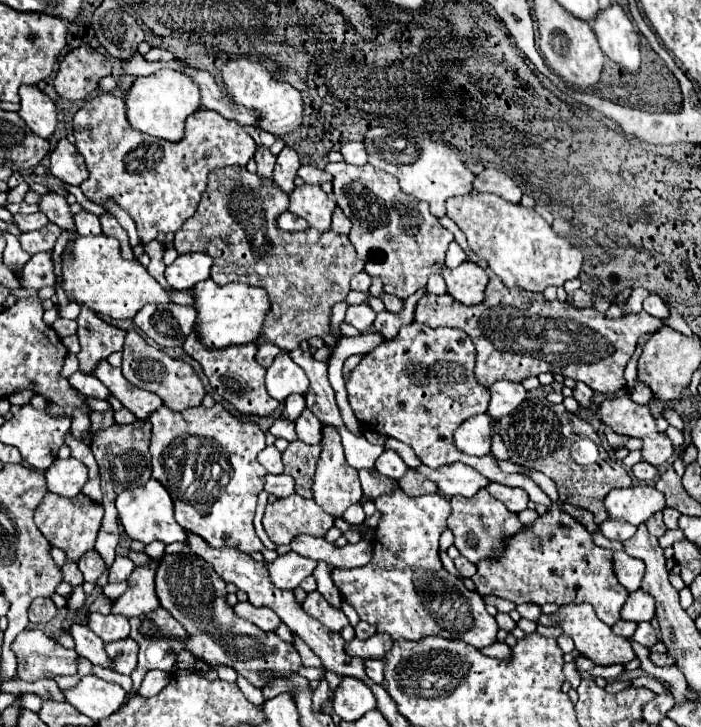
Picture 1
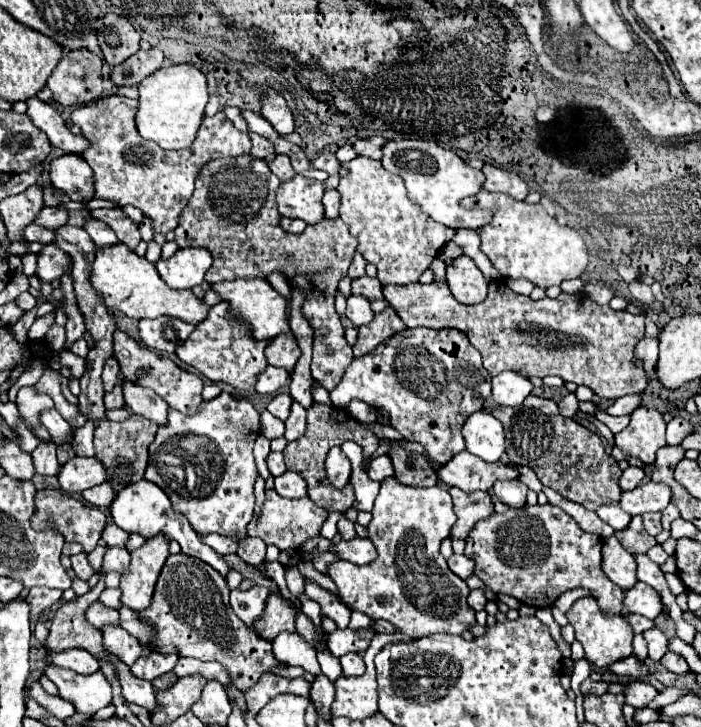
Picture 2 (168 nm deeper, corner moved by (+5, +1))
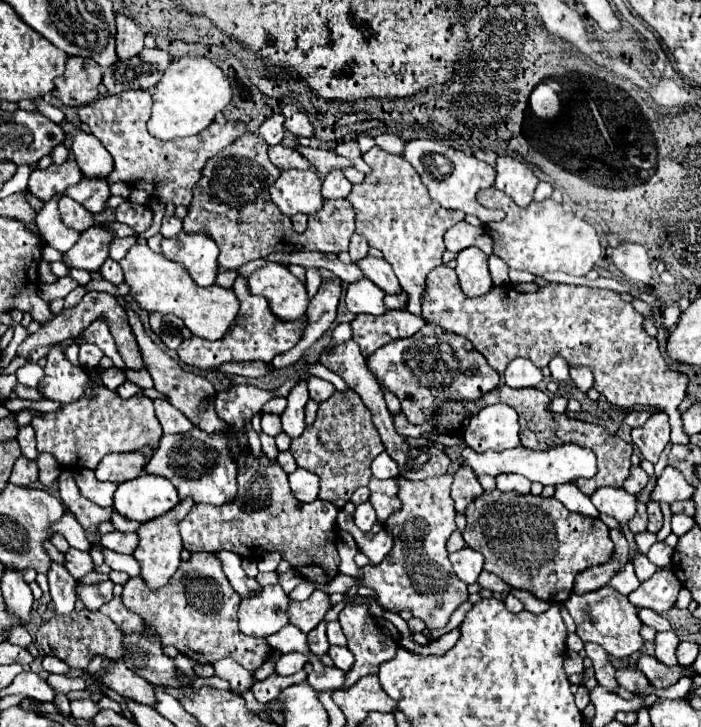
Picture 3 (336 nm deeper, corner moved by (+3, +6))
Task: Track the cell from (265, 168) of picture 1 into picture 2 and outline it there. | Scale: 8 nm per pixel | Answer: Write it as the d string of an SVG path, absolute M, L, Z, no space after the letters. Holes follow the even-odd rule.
M251 134L251 140L253 140L253 148L251 148L251 154L253 156L257 156L257 158L269 158L269 156L275 154L273 144L265 136Z

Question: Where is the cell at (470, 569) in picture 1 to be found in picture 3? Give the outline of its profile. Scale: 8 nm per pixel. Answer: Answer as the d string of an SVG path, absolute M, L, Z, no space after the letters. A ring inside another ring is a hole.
M463 547L455 553L451 553L449 559L453 563L453 569L455 569L457 577L465 583L475 583L479 573L483 571L483 555L475 553L469 547Z

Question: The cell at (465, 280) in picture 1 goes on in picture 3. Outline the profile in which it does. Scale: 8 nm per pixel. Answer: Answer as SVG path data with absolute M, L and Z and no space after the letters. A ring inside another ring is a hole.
M467 247L459 251L455 273L467 297L481 297L493 285L489 269L487 269L487 255L479 251L477 247Z

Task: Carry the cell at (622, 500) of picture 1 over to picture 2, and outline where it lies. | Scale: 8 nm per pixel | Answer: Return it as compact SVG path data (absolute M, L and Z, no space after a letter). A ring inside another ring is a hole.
M647 482L635 490L623 492L619 504L625 512L635 516L635 514L645 514L645 512L661 512L663 508L667 508L671 498L673 498L673 492L667 484Z

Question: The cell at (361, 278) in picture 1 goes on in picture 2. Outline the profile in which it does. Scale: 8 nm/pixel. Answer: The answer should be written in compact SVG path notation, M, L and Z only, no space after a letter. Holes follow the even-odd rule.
M355 252L355 256L353 256L353 260L351 260L351 266L349 266L349 278L359 278L359 276L363 276L365 274L365 258L359 254L359 252Z

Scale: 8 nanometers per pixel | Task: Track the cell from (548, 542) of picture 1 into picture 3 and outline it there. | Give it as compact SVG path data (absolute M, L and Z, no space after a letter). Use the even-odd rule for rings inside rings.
M495 489L493 493L483 493L467 507L467 527L463 539L467 547L473 551L481 551L485 557L485 571L495 573L513 589L531 591L537 599L547 603L561 603L573 591L573 581L577 573L585 571L587 567L607 563L613 555L613 541L609 537L609 527L601 519L591 519L569 511L557 499L545 499L535 495L515 495L515 493L501 493Z

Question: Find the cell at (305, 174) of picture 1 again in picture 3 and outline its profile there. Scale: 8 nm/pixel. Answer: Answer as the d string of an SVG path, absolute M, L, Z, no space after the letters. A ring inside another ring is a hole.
M355 141L339 143L337 149L335 149L335 153L341 155L341 157L345 157L345 159L349 159L357 171L361 171L361 173L369 173L369 167L367 167L365 161L361 159L361 151L359 151L359 147L357 147Z

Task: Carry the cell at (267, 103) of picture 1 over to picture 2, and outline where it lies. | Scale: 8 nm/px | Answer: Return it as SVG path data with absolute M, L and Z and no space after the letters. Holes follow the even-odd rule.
M267 90L261 94L263 98L263 118L269 120L273 124L273 128L285 136L295 132L295 124L293 124L293 114L285 104L285 98L273 90Z

